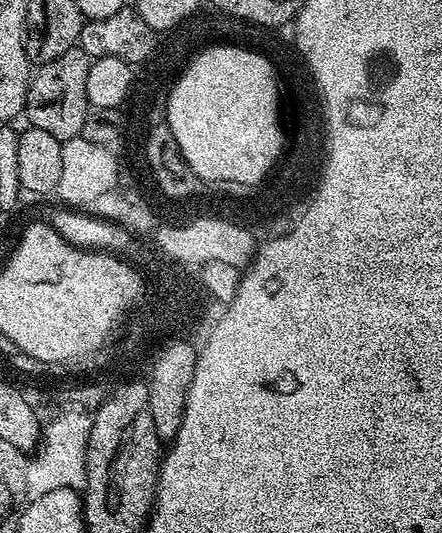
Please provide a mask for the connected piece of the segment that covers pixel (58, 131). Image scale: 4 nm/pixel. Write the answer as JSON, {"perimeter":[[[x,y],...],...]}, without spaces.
{"perimeter":[[[80,46],[67,50],[67,54],[59,54],[51,62],[41,64],[40,67],[32,73],[27,98],[25,99],[24,119],[29,119],[28,123],[39,130],[45,130],[52,137],[64,142],[73,140],[76,136],[81,135],[83,122],[89,113],[89,99],[87,98],[87,70],[91,63],[91,58]]]}

